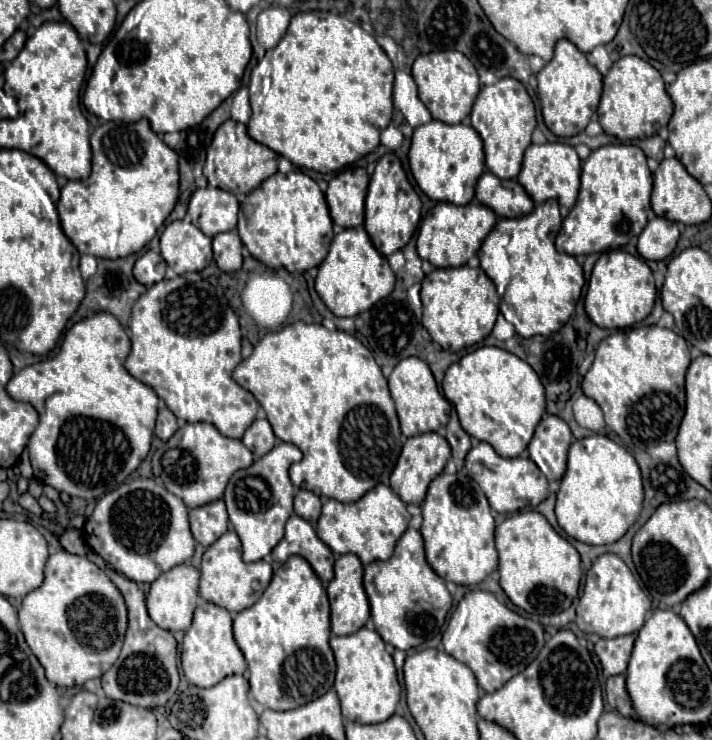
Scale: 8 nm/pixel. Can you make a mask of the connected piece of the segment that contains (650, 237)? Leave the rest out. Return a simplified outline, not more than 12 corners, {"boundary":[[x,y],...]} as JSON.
{"boundary":[[653,218],[639,234],[645,260],[665,260],[679,240],[677,224]]}

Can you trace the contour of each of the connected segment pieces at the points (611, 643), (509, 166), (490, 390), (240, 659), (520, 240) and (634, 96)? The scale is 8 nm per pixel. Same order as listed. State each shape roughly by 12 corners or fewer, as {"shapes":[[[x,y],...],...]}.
{"shapes":[[[635,634],[601,638],[593,650],[605,676],[623,674]],[[515,78],[483,86],[471,126],[485,166],[517,178],[535,106]],[[495,346],[451,364],[461,428],[503,458],[545,412],[535,370]],[[199,602],[183,636],[181,666],[191,684],[244,676],[231,614]],[[555,200],[499,220],[477,253],[522,338],[573,314],[585,284],[555,250]],[[623,56],[596,113],[619,140],[653,136],[673,102],[661,74]]]}

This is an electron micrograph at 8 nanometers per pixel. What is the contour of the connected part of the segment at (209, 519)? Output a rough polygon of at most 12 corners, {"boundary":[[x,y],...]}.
{"boundary":[[223,500],[189,510],[191,534],[211,546],[229,528]]}

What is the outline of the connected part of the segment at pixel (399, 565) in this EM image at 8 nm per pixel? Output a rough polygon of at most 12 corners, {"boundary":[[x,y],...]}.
{"boundary":[[405,530],[389,560],[365,566],[375,630],[409,650],[451,608],[423,538]]}

